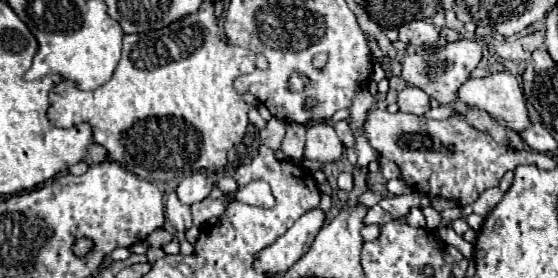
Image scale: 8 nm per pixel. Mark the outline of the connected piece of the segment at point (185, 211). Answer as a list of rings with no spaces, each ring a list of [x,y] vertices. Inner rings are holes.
[[[172,192],[166,200],[166,218],[170,220],[170,224],[178,230],[178,232],[186,232],[188,228],[192,228],[192,214],[190,214],[190,206],[184,206],[176,192]]]

